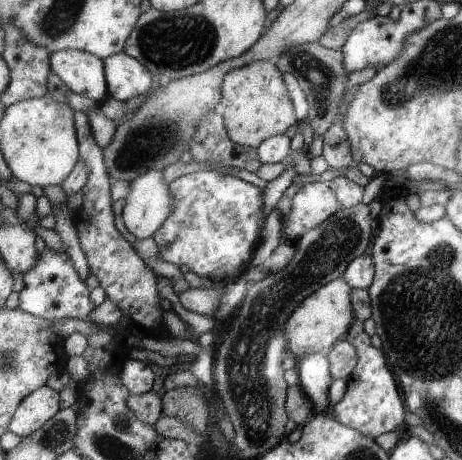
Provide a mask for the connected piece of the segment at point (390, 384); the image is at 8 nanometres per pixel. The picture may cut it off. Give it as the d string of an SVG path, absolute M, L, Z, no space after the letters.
M356 320L350 331L348 331L345 339L352 343L359 353L359 363L354 372L350 375L348 381L348 391L344 395L344 399L340 399L336 406L331 408L331 415L343 425L351 426L354 429L358 429L363 435L375 439L376 437L383 435L390 431L395 431L396 427L404 425L404 419L406 419L407 405L403 393L399 389L399 383L396 381L395 374L392 373L388 364L385 353L382 348L376 349L372 345L372 337L364 331L364 323Z

